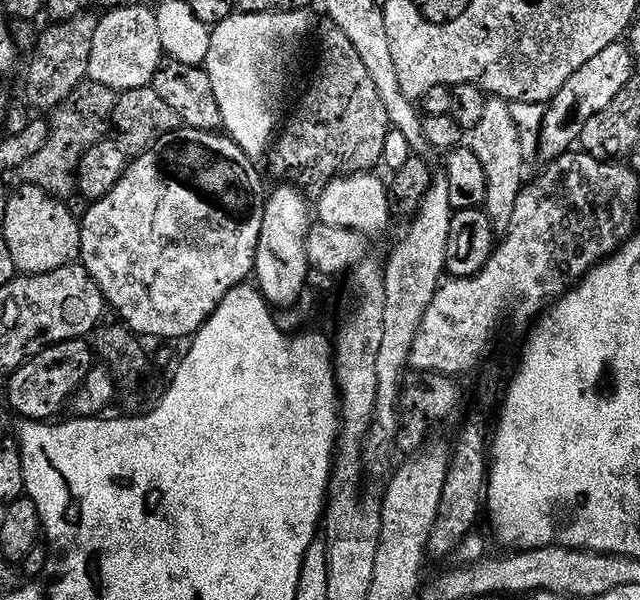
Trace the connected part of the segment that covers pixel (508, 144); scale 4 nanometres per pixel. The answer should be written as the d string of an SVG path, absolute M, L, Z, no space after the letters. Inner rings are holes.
M490 98L484 107L482 121L472 130L473 141L469 145L480 161L488 183L484 204L485 212L487 211L499 229L508 225L511 211L515 207L515 200L518 199L525 183L521 179L521 157L515 150L521 145L521 137L511 115L511 109L512 106L501 98Z

